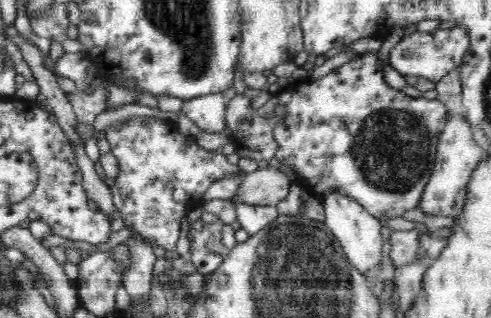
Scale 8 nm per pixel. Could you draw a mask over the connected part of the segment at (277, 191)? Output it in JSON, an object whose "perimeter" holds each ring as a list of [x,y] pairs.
{"perimeter":[[[271,166],[257,168],[244,175],[237,193],[229,200],[233,203],[276,206],[285,199],[292,182],[285,173]]]}

